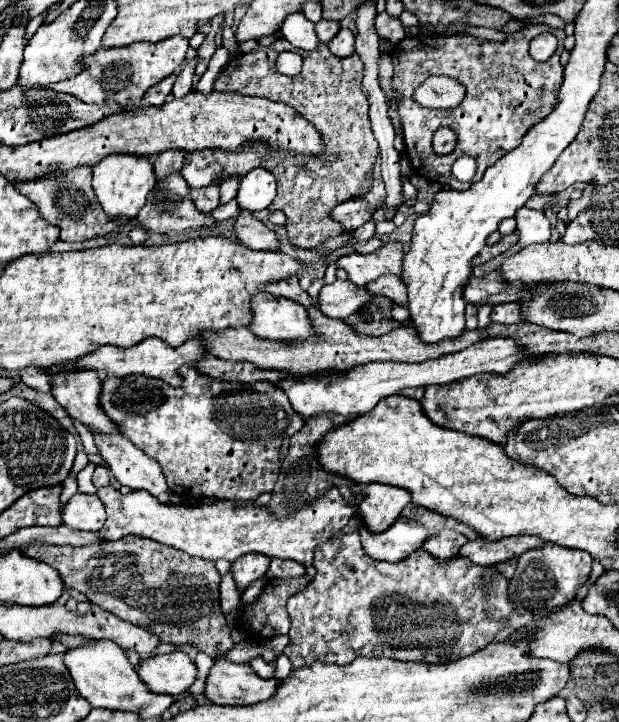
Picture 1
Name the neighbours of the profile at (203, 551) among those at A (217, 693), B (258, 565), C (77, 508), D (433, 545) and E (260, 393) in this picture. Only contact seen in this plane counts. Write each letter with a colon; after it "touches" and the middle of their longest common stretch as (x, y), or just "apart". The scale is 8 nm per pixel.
A: apart
B: touches (252, 552)
C: touches (105, 510)
D: apart
E: touches (238, 500)

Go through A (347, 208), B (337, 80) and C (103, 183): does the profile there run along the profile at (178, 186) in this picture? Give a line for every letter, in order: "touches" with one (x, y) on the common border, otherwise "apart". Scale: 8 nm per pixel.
A: apart
B: touches (185, 180)
C: touches (145, 201)

